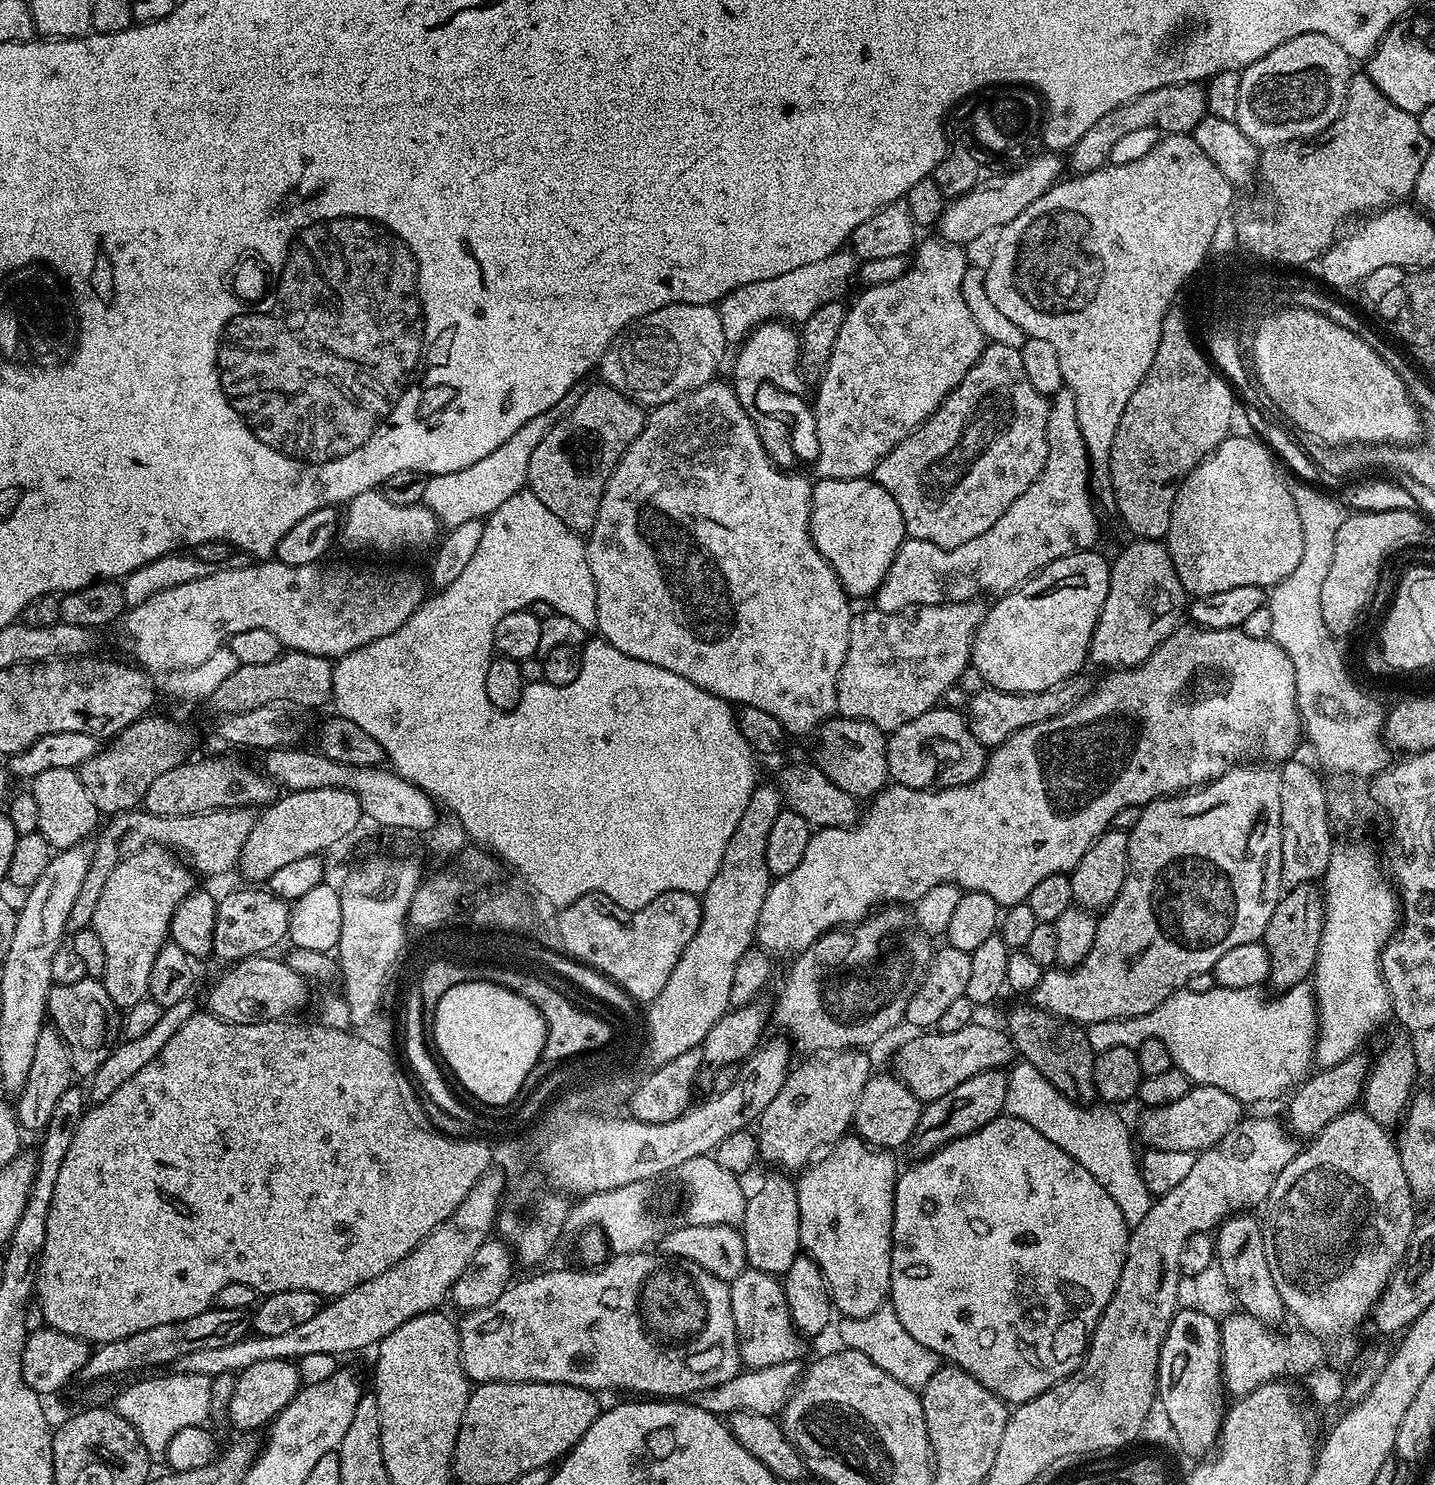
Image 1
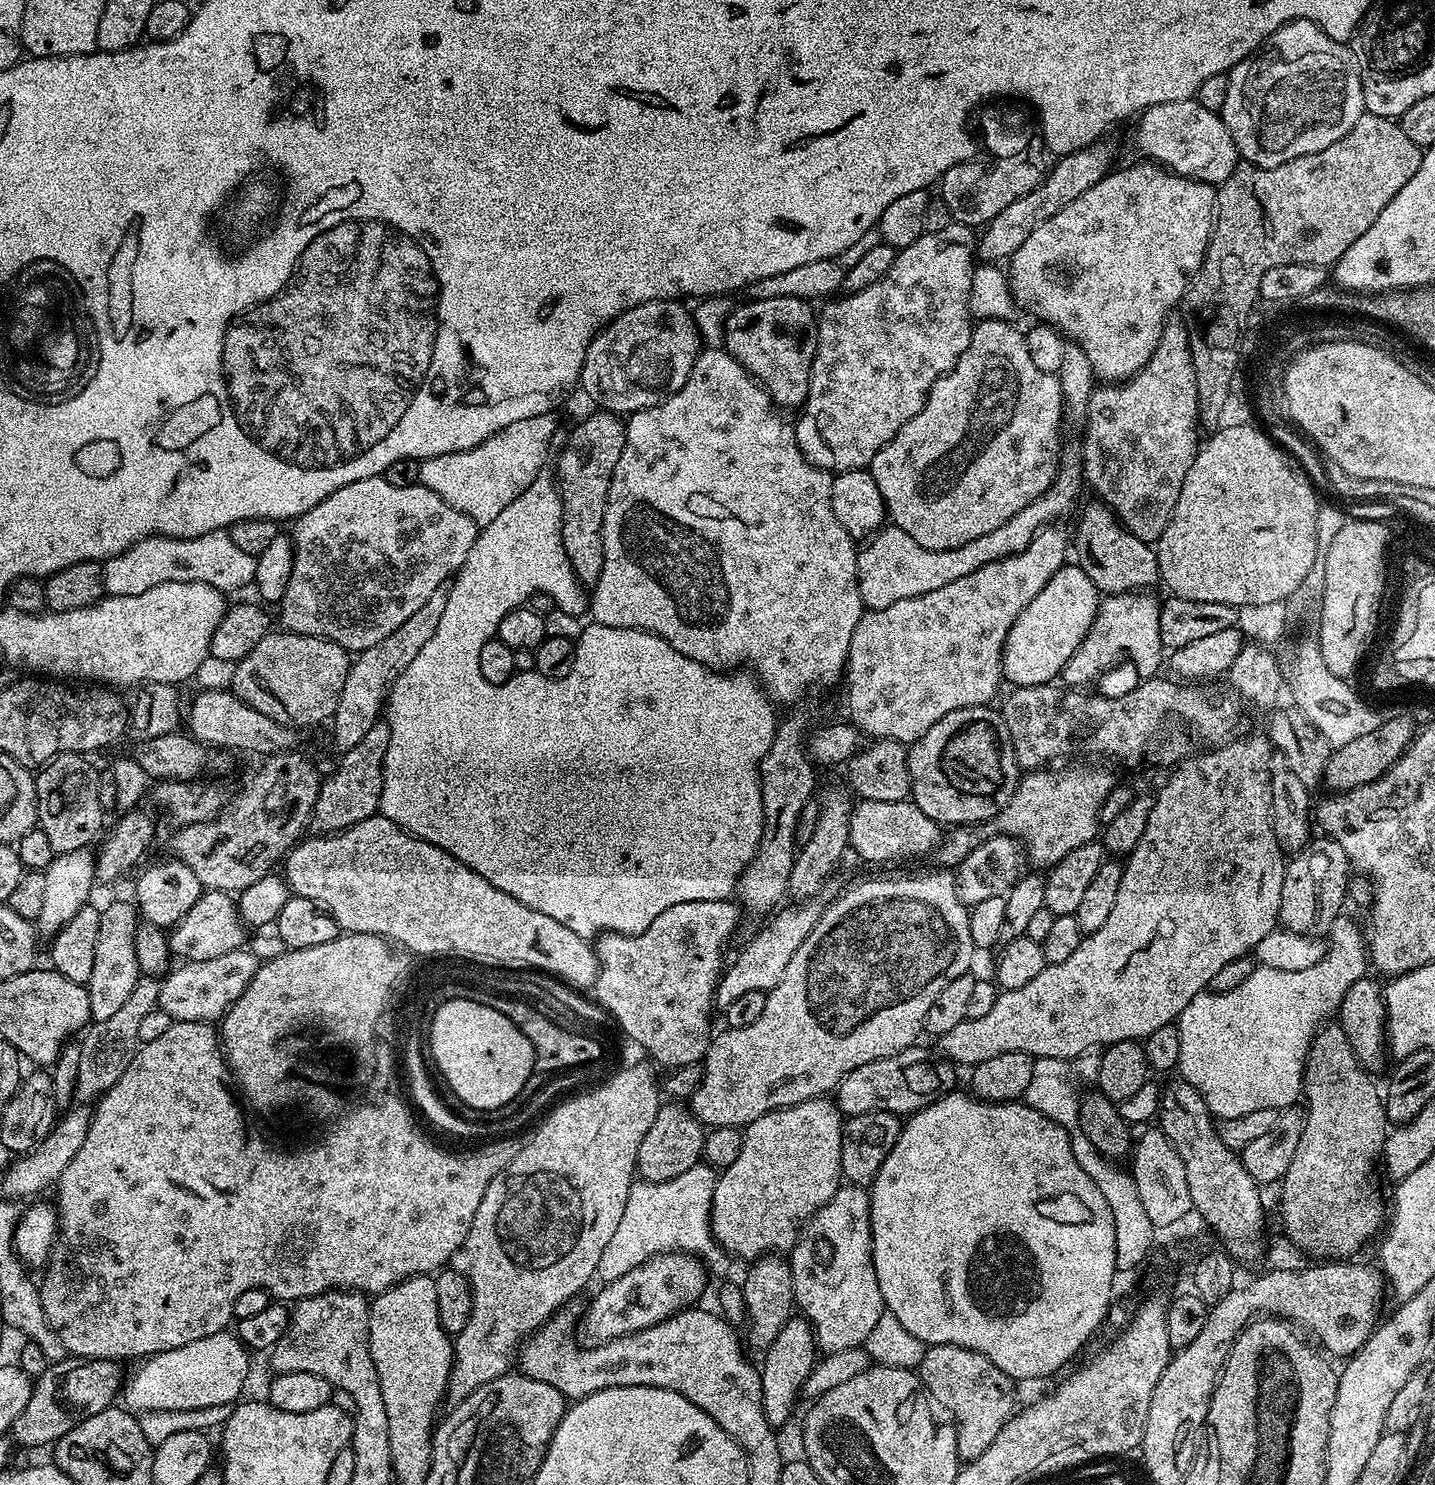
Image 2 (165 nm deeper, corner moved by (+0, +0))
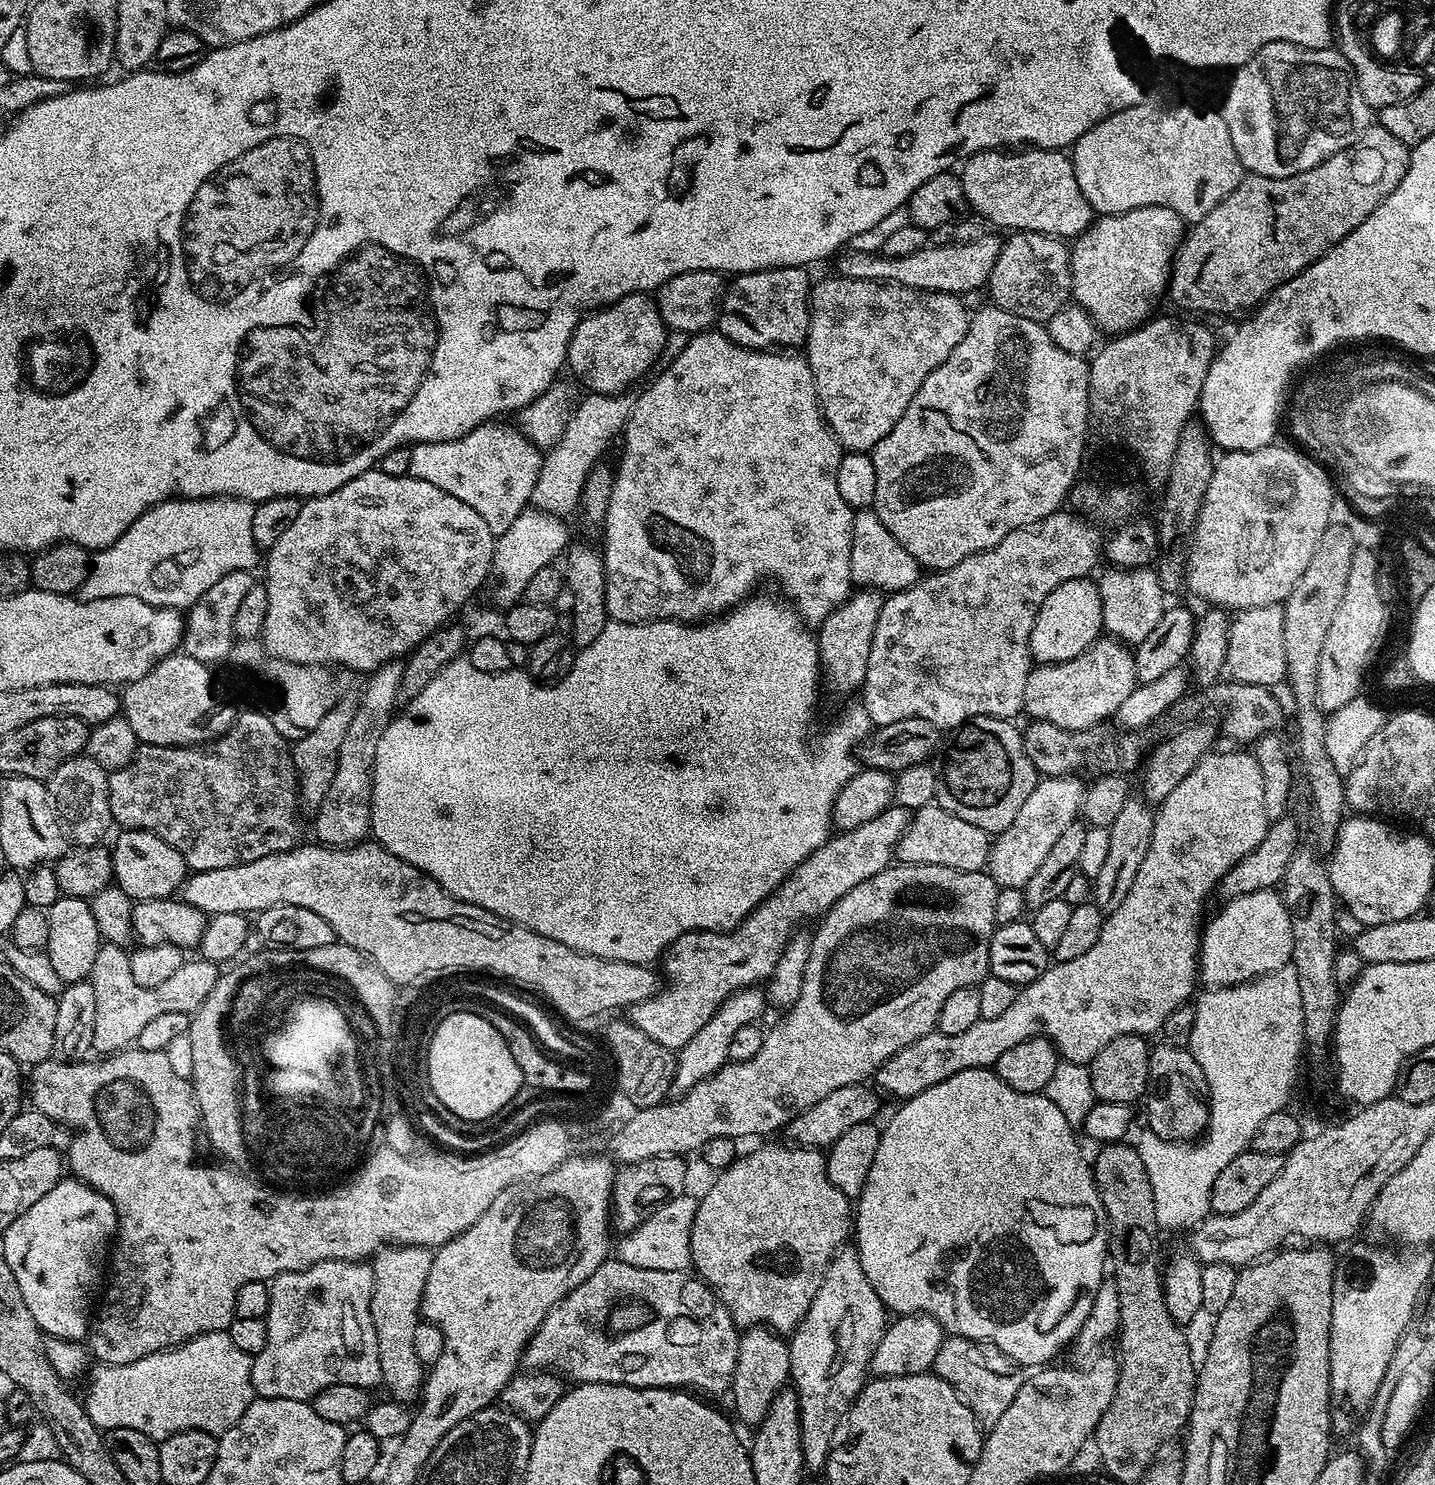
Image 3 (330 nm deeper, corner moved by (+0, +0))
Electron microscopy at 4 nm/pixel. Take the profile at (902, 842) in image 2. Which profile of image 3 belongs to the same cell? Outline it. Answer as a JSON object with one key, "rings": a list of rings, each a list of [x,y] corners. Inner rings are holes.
{"rings":[[[935,802],[915,809],[908,828],[896,844],[895,859],[901,864],[922,866],[950,866],[954,870],[981,871],[987,865],[988,851],[992,849],[989,833],[974,822],[965,822],[958,814],[950,814]]]}

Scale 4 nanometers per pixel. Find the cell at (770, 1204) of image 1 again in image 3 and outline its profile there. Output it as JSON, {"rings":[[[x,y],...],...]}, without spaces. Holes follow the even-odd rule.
{"rings":[[[763,1326],[743,1329],[730,1389],[732,1404],[736,1407],[735,1419],[749,1426],[760,1424],[762,1418],[766,1418],[766,1410],[770,1410],[770,1402],[774,1402],[780,1389],[789,1383],[791,1375],[788,1340],[783,1335]]]}

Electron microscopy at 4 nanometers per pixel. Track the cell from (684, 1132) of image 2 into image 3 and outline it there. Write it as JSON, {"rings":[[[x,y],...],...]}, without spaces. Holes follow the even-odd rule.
{"rings":[[[659,1156],[621,1167],[612,1183],[611,1227],[615,1231],[617,1228],[617,1233],[620,1234],[633,1232],[651,1212],[658,1210],[667,1200],[685,1195],[684,1183],[688,1180],[688,1168],[684,1162],[684,1156]]]}

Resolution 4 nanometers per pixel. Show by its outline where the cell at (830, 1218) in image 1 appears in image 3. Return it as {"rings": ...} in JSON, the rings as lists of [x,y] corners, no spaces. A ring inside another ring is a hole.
{"rings":[[[845,1246],[832,1257],[824,1277],[820,1279],[818,1290],[814,1294],[806,1314],[800,1319],[799,1326],[791,1333],[788,1340],[790,1354],[791,1387],[798,1398],[800,1411],[800,1437],[804,1451],[804,1467],[823,1469],[828,1463],[828,1451],[836,1428],[848,1413],[848,1408],[855,1402],[856,1396],[866,1383],[866,1373],[874,1350],[878,1350],[878,1342],[882,1342],[882,1334],[890,1323],[882,1298],[874,1294],[874,1286],[862,1274],[862,1262],[858,1258],[855,1247]]]}

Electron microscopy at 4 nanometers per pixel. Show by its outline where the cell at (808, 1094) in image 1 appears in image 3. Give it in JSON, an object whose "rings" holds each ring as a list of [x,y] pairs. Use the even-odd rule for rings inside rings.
{"rings":[[[764,1144],[761,1148],[746,1153],[745,1156],[744,1153],[737,1155],[736,1161],[731,1166],[715,1173],[716,1181],[709,1186],[708,1193],[704,1197],[702,1195],[699,1197],[694,1214],[694,1226],[690,1234],[691,1267],[694,1269],[695,1275],[703,1280],[716,1293],[716,1297],[728,1307],[732,1321],[741,1329],[763,1326],[772,1329],[777,1334],[795,1332],[796,1327],[800,1324],[800,1319],[806,1314],[806,1310],[818,1290],[820,1279],[824,1277],[824,1271],[828,1269],[828,1263],[841,1248],[845,1247],[847,1240],[844,1239],[847,1236],[849,1239],[850,1229],[854,1224],[854,1208],[849,1197],[844,1196],[842,1190],[838,1190],[838,1186],[834,1186],[834,1182],[830,1182],[825,1153],[818,1148],[784,1144]]]}

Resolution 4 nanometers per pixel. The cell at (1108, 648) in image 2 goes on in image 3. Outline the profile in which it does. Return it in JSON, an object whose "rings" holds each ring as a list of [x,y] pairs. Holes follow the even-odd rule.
{"rings":[[[1101,635],[1078,658],[1057,664],[1033,667],[1026,678],[1024,712],[1032,720],[1054,722],[1071,732],[1101,725],[1104,719],[1115,717],[1116,711],[1130,698],[1137,686],[1135,655],[1129,645],[1107,635]]]}

